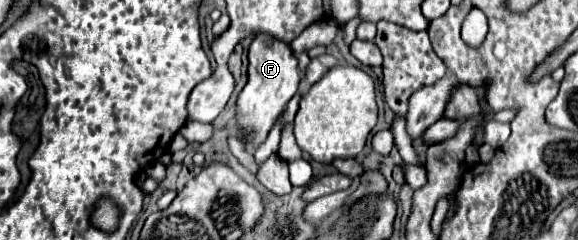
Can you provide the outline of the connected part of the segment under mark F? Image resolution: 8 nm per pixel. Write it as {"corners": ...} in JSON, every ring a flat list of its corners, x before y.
{"corners":[[256,35,248,49,248,83,238,95,236,101,236,123,238,123,238,139,244,143,246,151,254,153,268,137,276,119,284,113,286,103,296,95,300,85,298,59,290,51,290,47,278,39,270,39,268,35]]}

